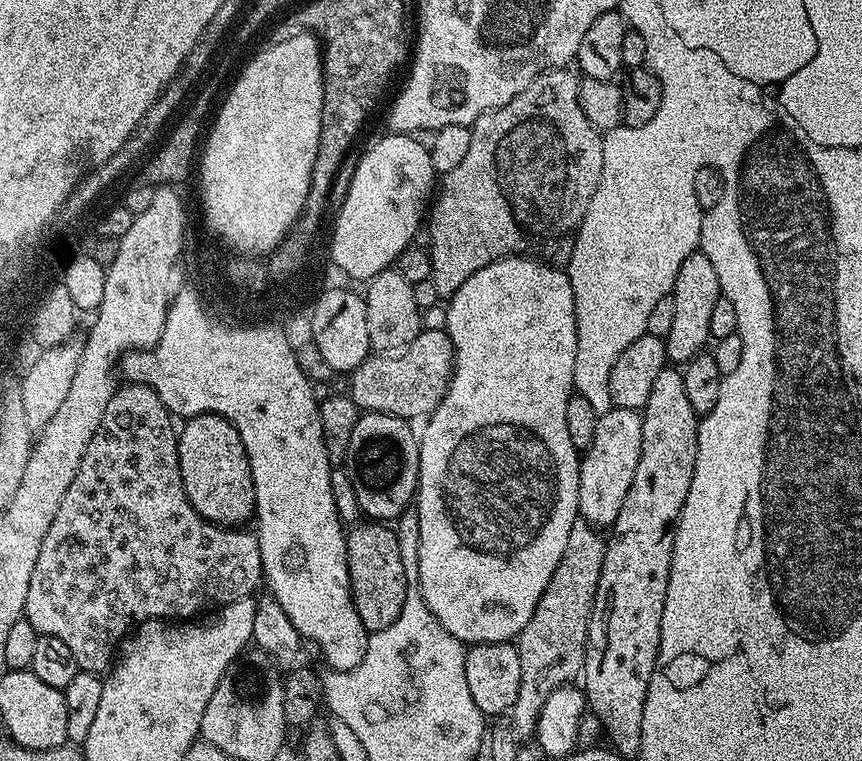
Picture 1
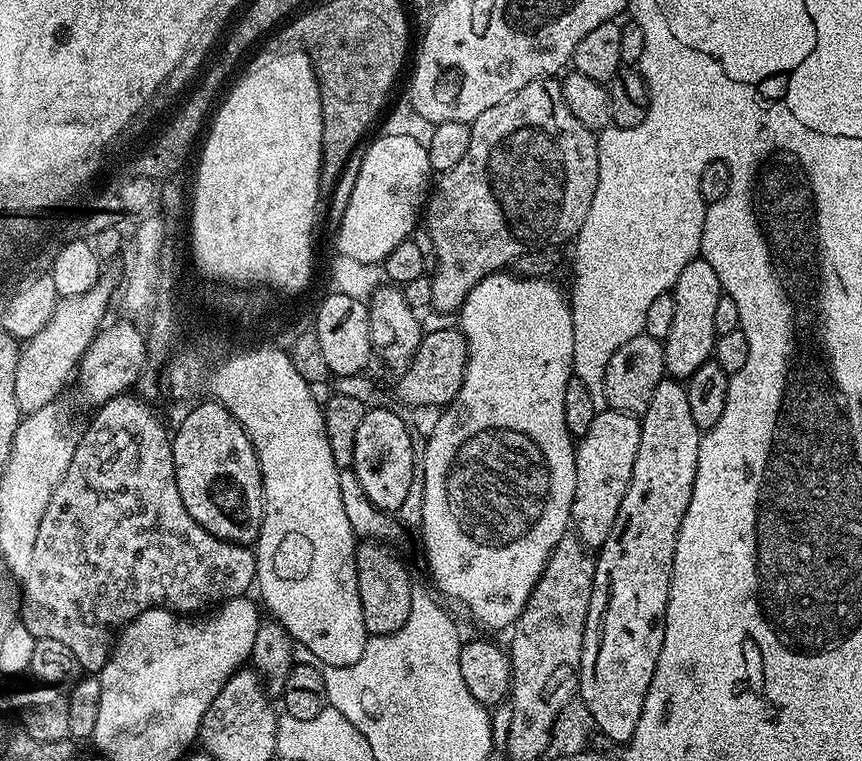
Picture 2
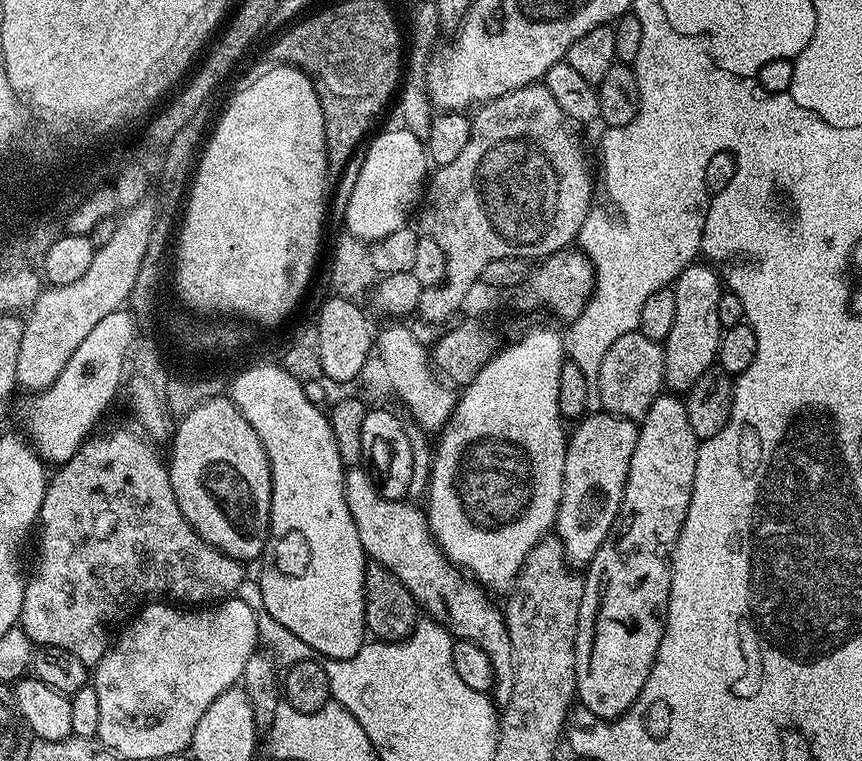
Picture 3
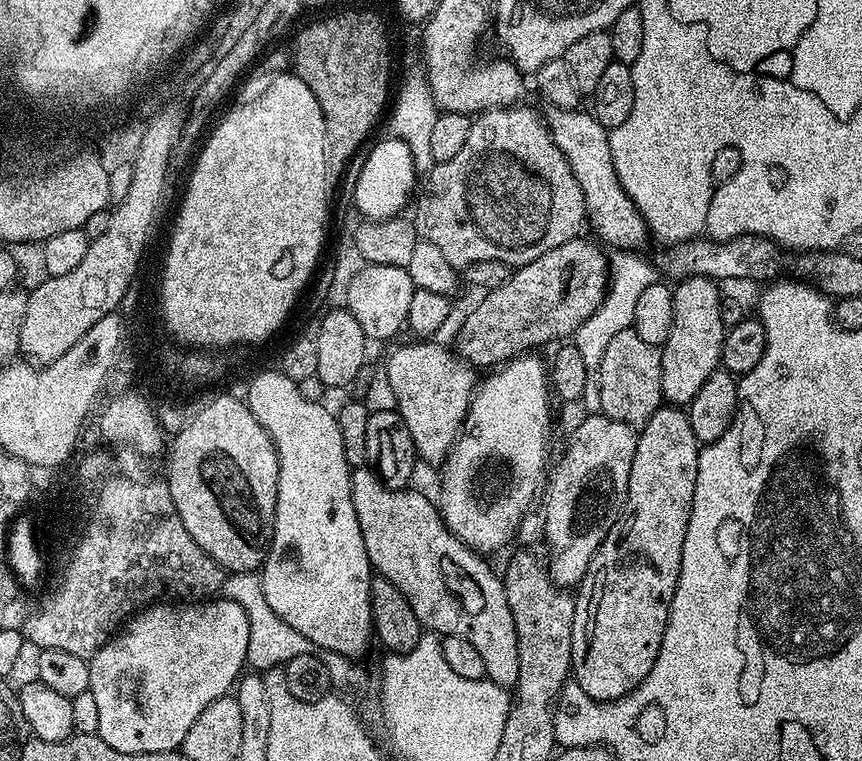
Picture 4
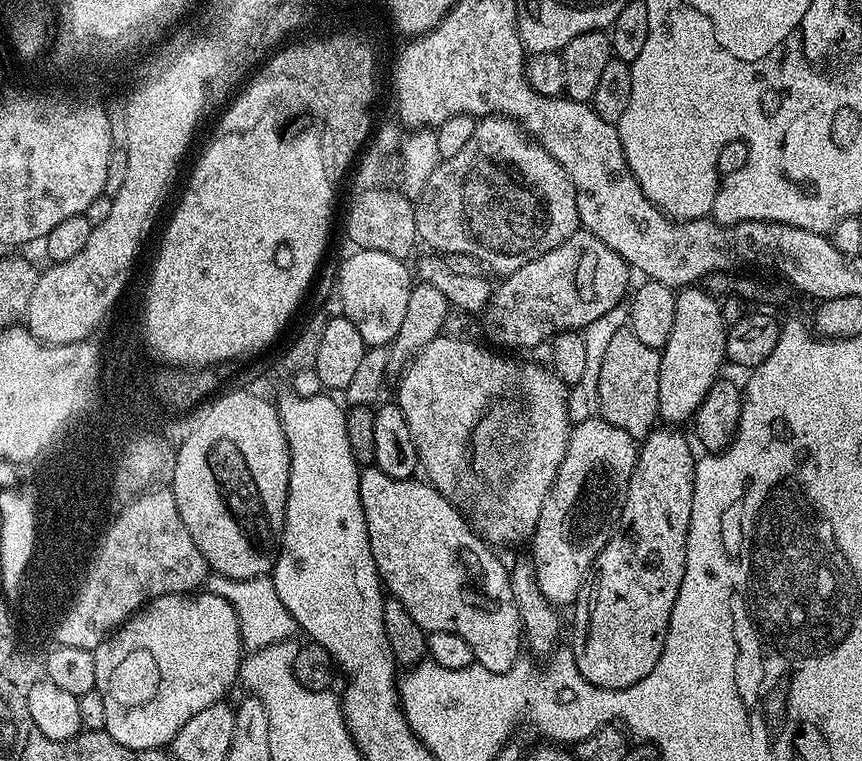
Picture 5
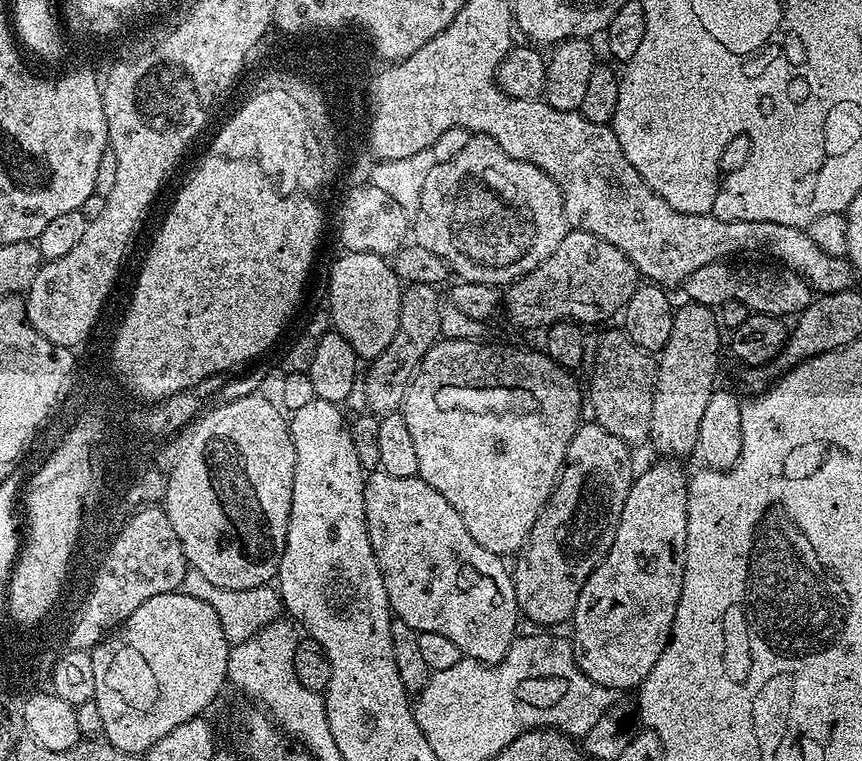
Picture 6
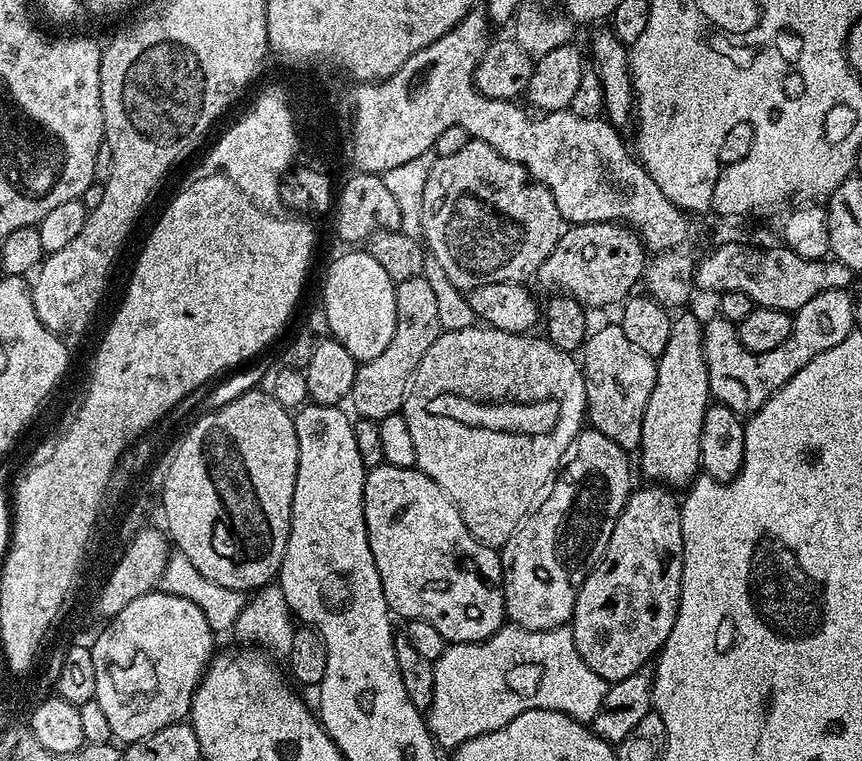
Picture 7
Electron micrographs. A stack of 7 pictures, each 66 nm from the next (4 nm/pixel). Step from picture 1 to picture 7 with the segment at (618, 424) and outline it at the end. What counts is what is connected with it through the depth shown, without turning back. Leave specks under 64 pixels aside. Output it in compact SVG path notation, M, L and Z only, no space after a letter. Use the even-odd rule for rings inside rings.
M585 427L576 438L574 460L570 460L568 464L571 466L568 472L569 482L582 484L582 493L574 500L574 512L569 482L560 480L561 478L555 479L539 507L499 549L500 566L504 569L504 610L507 619L516 627L525 628L527 632L545 632L551 628L565 627L571 621L578 590L605 553L614 526L632 493L634 483L632 484L627 456L627 451L618 446L618 442L610 442L610 438L606 438L606 434L602 434L597 428Z

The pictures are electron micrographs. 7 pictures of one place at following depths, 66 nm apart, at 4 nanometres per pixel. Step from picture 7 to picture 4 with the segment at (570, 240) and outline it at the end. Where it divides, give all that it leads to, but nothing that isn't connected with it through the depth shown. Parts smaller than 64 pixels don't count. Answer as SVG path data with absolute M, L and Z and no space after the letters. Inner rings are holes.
M584 239L562 242L562 246L546 250L546 254L542 254L536 260L519 265L509 275L508 280L502 282L502 286L487 289L481 295L484 297L473 306L472 312L470 308L465 315L462 330L455 338L454 348L460 359L477 370L492 370L507 364L509 360L525 355L529 350L540 350L536 348L550 343L551 340L560 342L565 338L575 337L578 326L582 326L586 318L590 318L590 314L594 314L604 301L610 279L610 260L606 252L604 256L605 249L599 243L591 244Z

